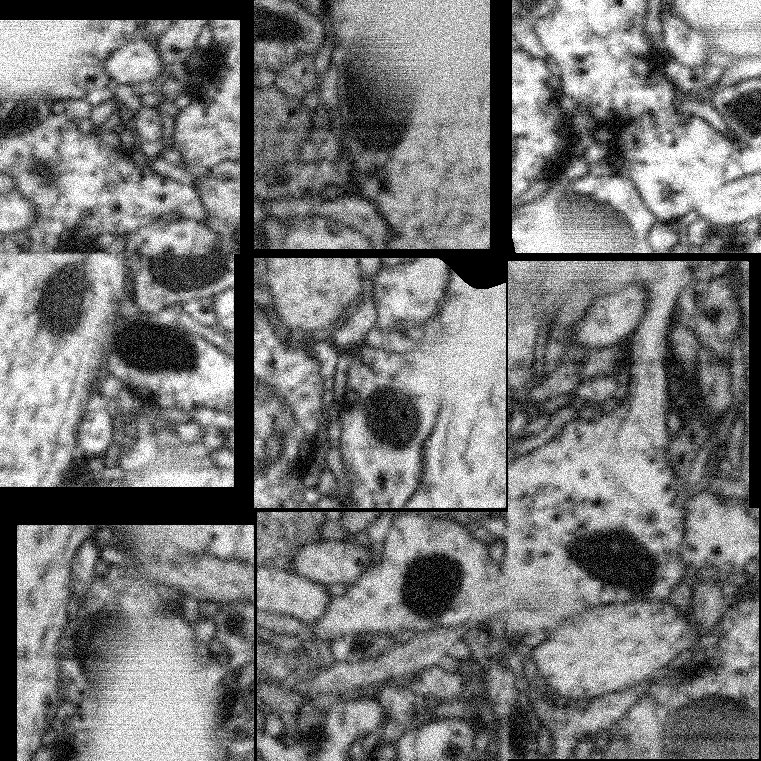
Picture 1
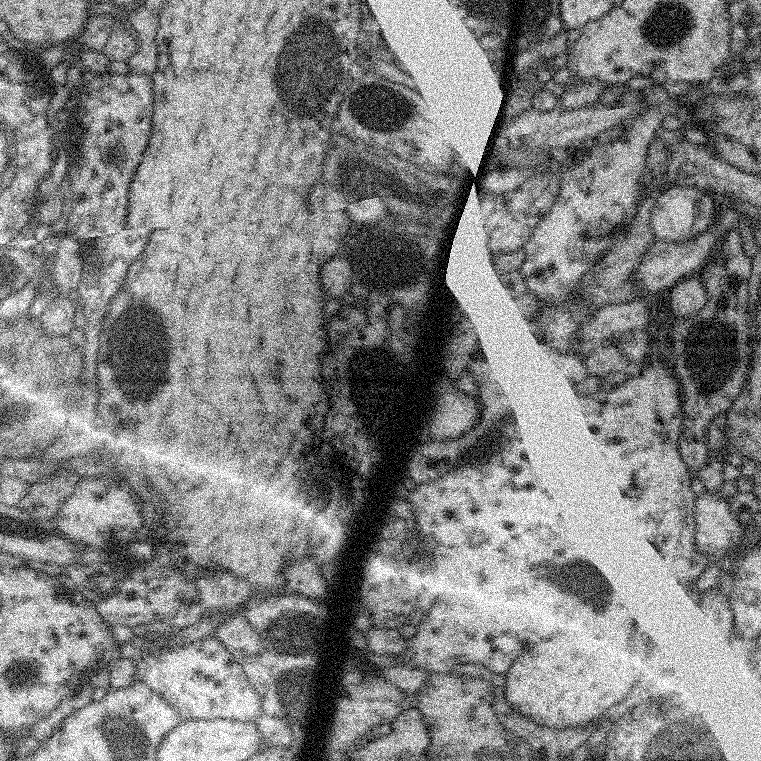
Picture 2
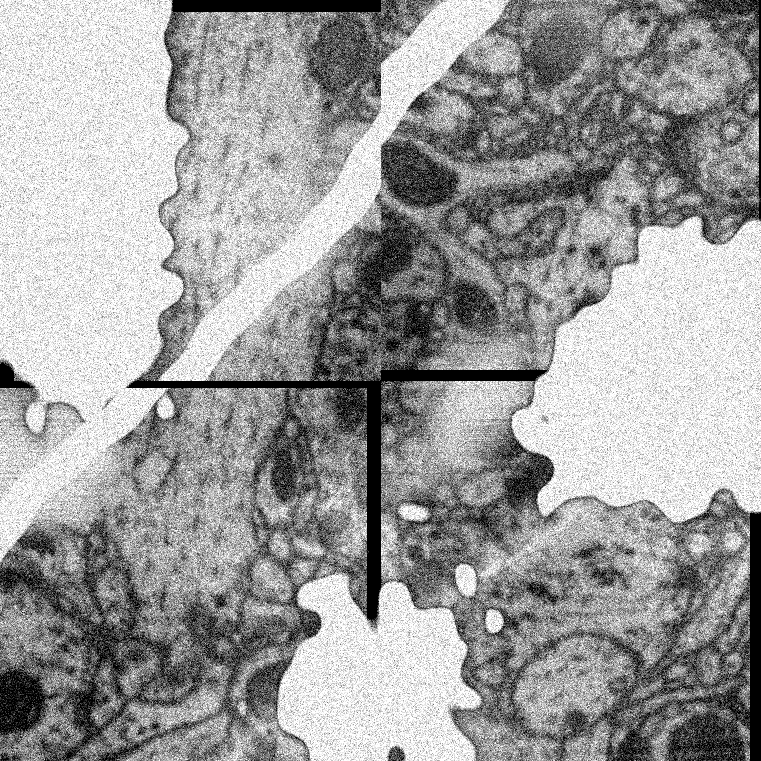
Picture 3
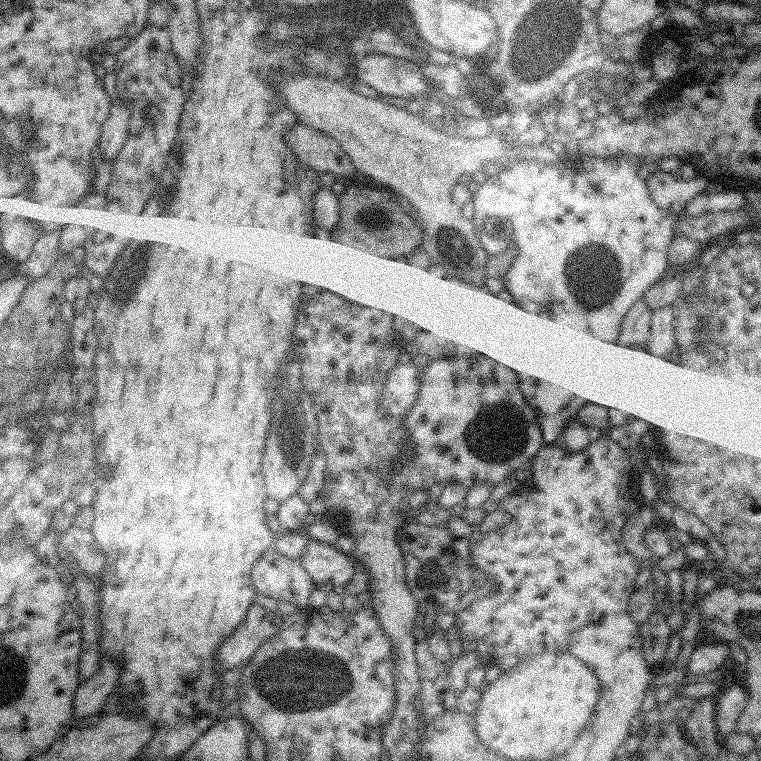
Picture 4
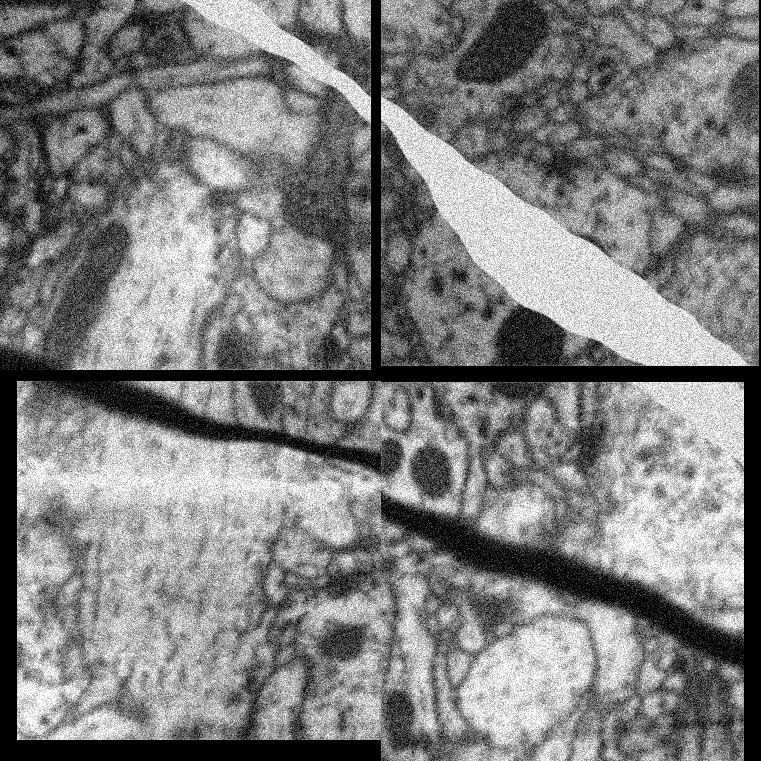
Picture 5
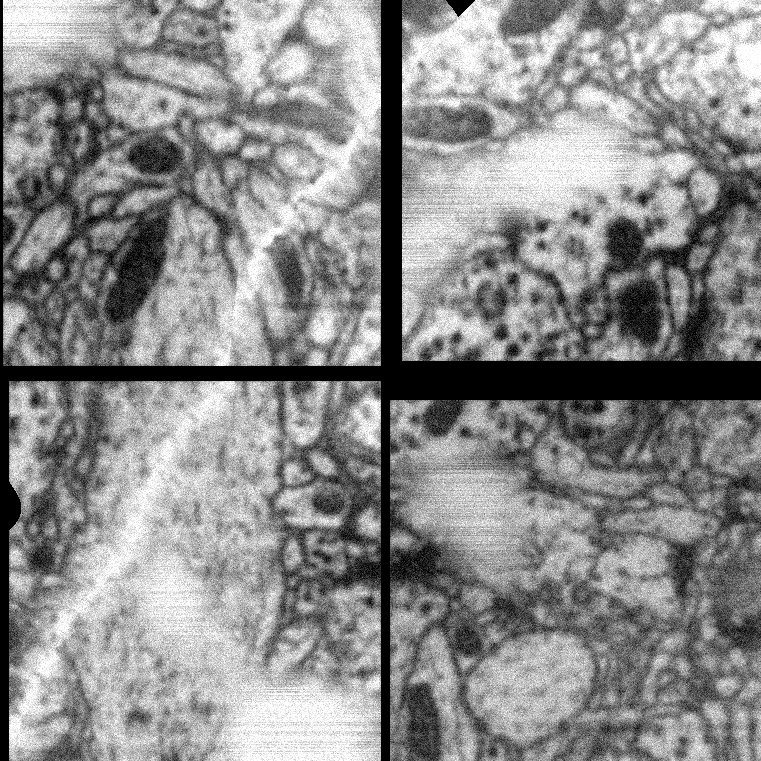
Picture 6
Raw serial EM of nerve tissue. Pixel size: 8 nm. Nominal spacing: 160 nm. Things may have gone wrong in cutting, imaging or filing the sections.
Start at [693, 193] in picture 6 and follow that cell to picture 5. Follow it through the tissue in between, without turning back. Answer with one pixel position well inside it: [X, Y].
[667, 228]

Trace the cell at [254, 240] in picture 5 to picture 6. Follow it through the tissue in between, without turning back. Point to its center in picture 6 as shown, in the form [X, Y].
[295, 161]

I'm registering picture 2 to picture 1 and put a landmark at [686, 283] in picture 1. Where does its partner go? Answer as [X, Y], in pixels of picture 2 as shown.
[698, 265]

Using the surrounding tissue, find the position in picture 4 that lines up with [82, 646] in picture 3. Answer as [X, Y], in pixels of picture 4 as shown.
[71, 623]

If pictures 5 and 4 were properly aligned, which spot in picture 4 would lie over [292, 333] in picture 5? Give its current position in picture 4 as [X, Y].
[341, 322]

